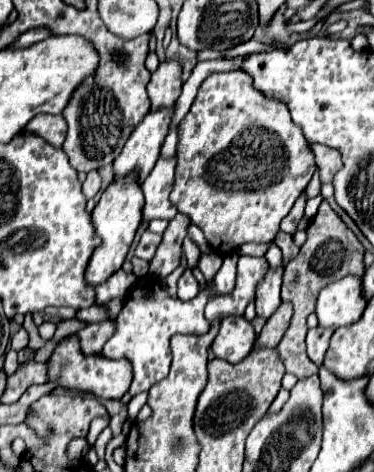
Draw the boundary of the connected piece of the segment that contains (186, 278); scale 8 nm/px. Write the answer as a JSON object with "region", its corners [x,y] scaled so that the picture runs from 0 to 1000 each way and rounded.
{"region":[[[500,568],[476,593],[476,631],[481,636],[513,636],[524,623],[529,623],[529,597]]]}

